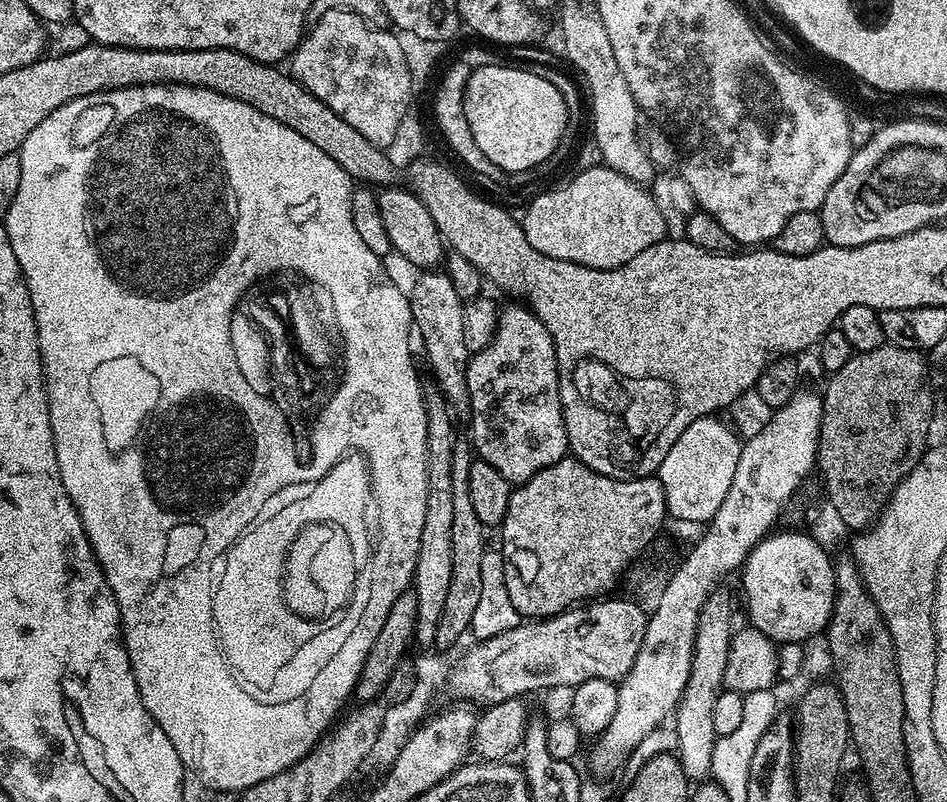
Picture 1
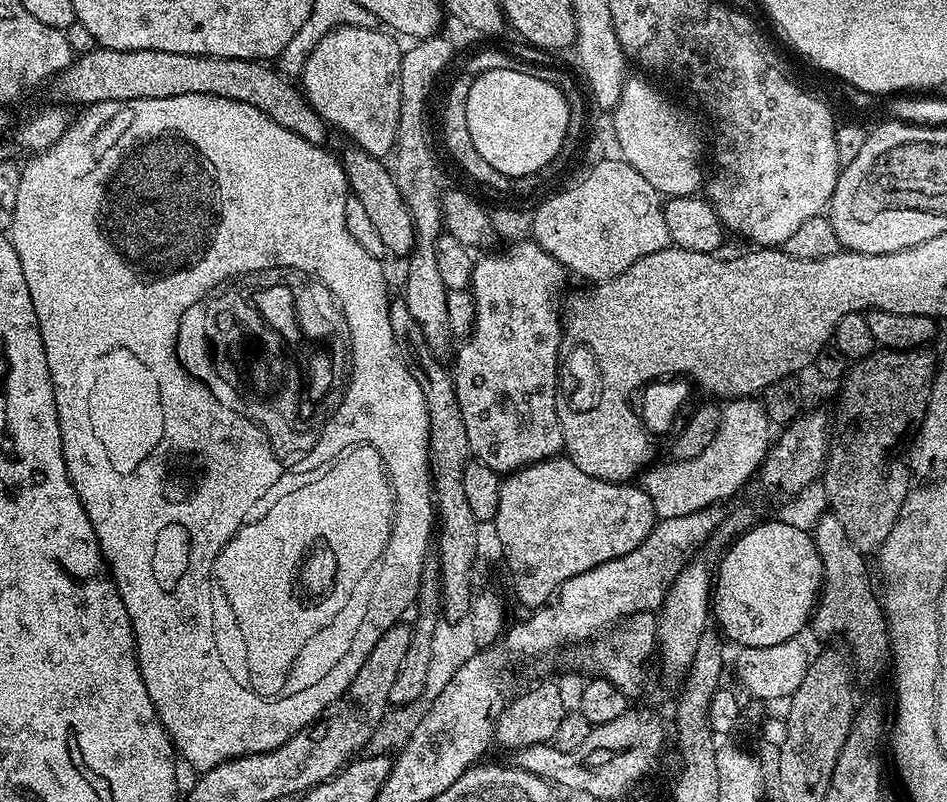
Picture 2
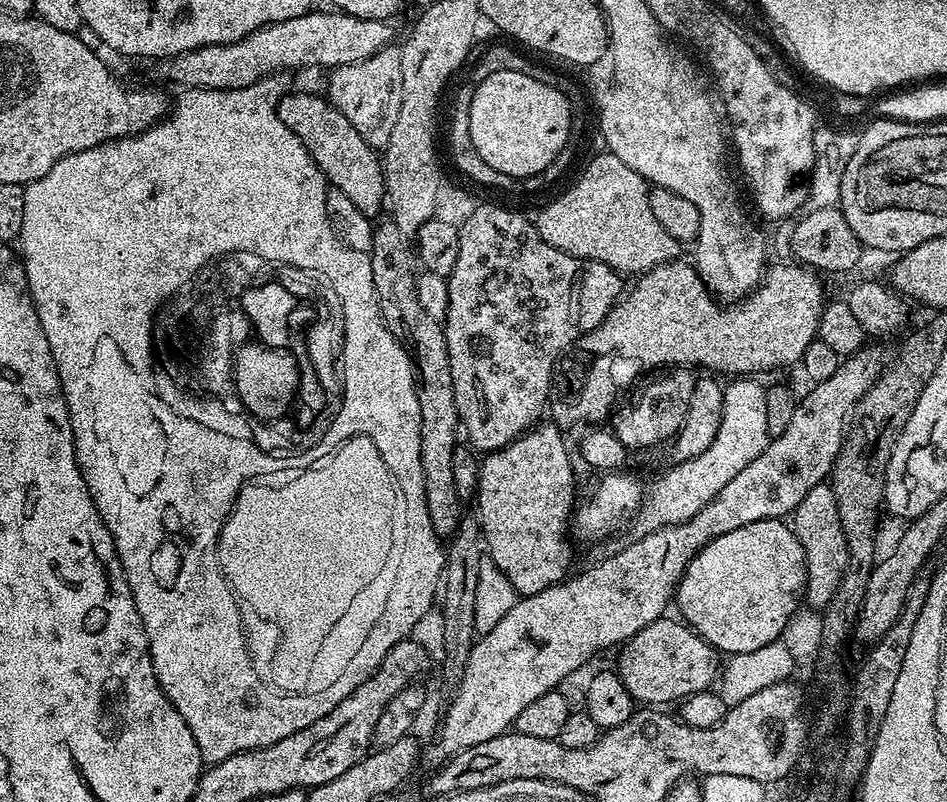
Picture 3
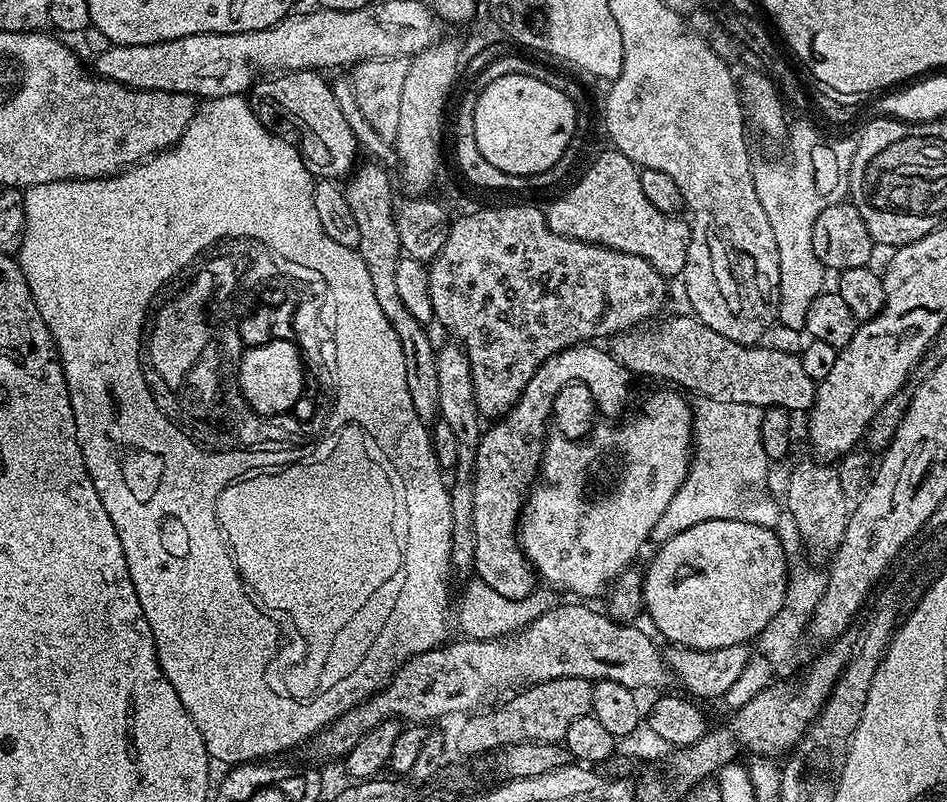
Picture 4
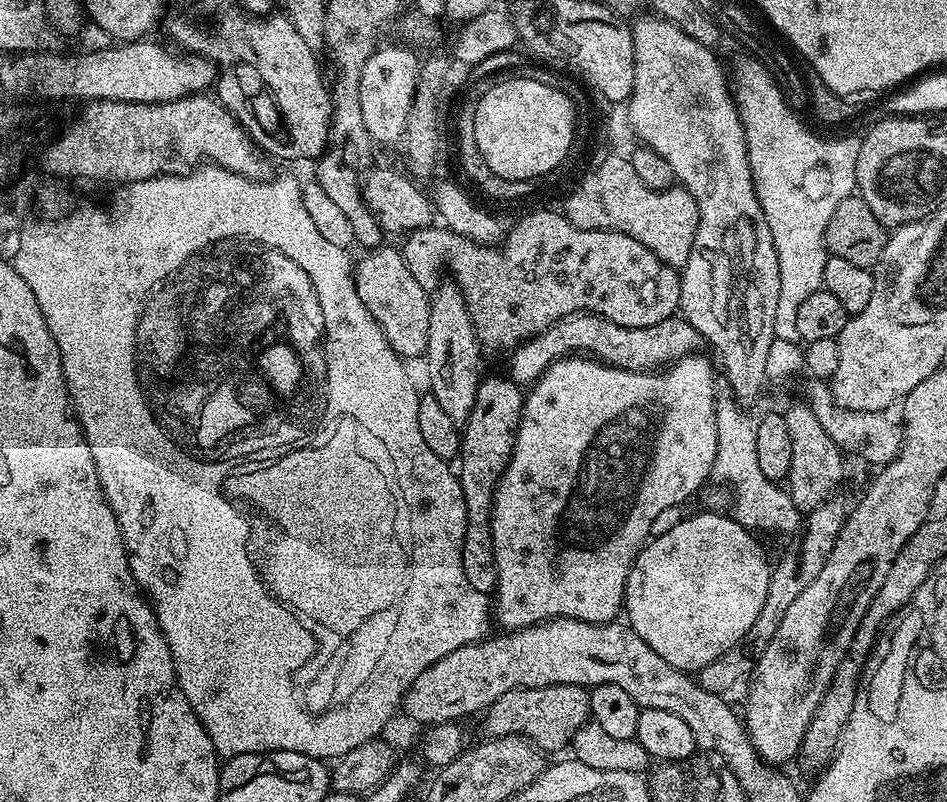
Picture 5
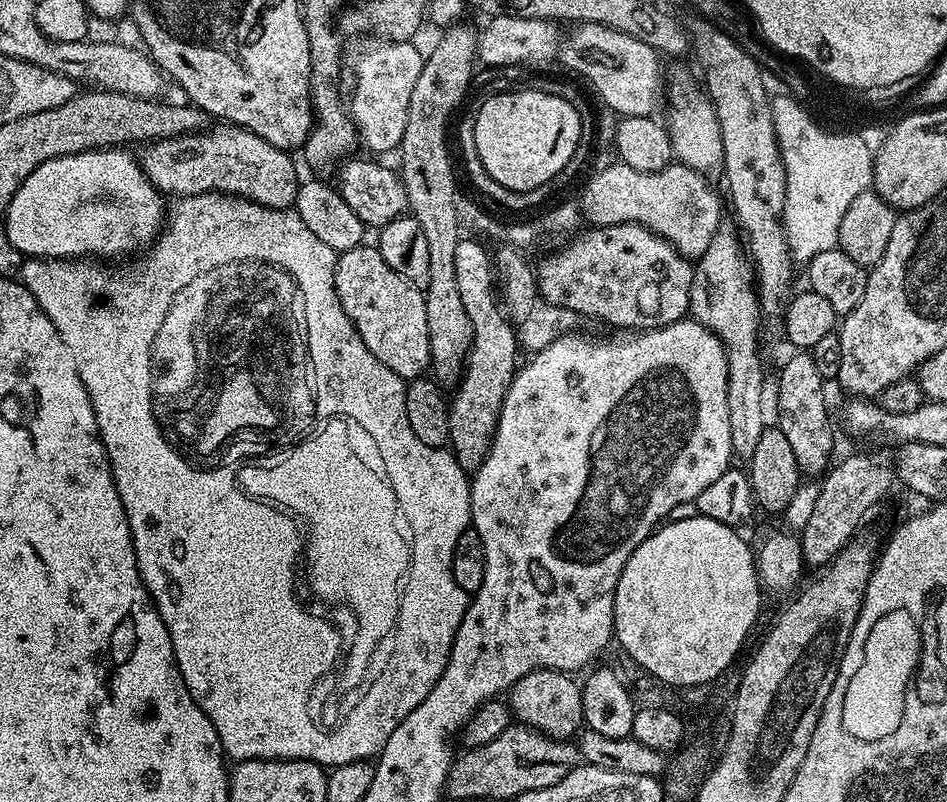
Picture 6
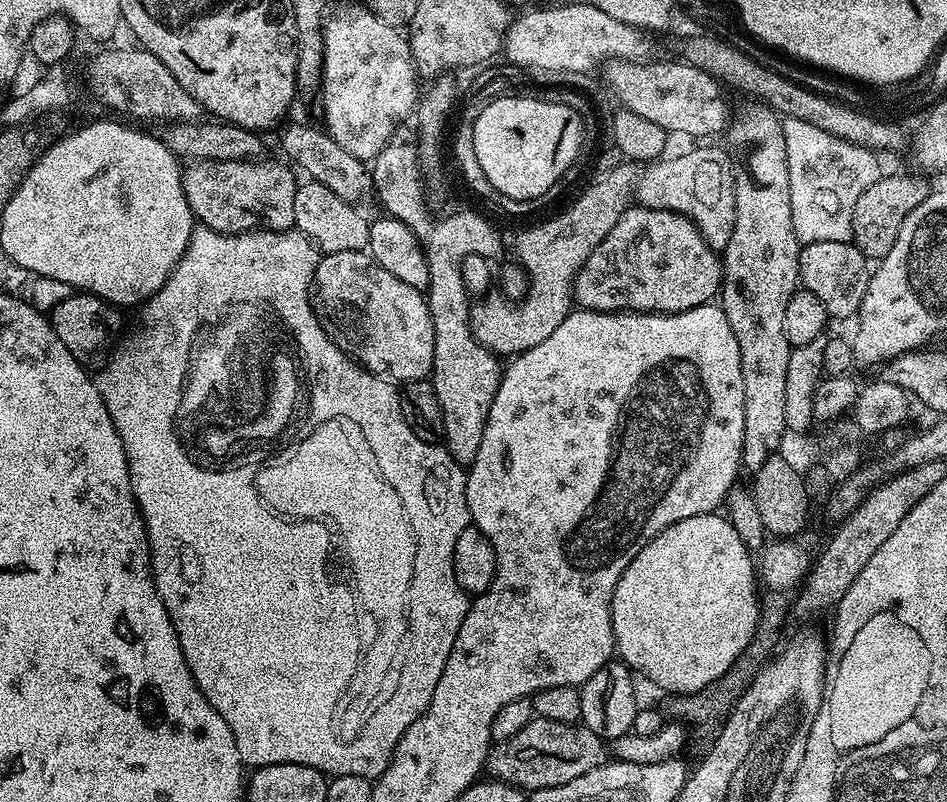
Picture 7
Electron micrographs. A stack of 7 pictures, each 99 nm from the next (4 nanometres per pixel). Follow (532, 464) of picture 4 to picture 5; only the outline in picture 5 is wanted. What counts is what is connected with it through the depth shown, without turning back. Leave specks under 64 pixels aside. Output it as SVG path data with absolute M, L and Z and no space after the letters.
M485 375L478 386L478 398L474 398L474 410L471 411L467 423L462 426L458 475L462 486L462 498L466 498L466 514L468 515L468 525L462 542L462 574L466 574L466 582L470 582L474 590L485 594L492 594L496 591L496 563L492 545L492 525L489 520L492 514L492 499L498 482L506 470L508 460L512 456L512 447L516 441L516 428L520 425L520 412L524 409L524 397L525 393L522 388L507 375Z

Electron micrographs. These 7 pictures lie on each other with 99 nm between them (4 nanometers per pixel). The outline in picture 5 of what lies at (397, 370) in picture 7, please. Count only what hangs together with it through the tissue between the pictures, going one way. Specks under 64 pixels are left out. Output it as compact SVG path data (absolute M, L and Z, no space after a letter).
M381 246L363 253L361 260L354 264L356 289L358 298L370 310L370 314L378 322L382 334L386 334L386 342L401 358L408 356L424 356L430 336L430 296L410 274L410 266L406 266L404 253L399 247Z

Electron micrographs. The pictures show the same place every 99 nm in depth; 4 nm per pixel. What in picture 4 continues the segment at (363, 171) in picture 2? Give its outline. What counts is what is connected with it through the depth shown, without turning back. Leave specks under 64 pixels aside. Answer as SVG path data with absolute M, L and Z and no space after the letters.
M305 70L261 79L250 89L250 103L256 117L266 125L273 123L272 104L280 111L280 120L285 128L283 131L296 132L300 156L313 177L344 178L357 167L358 145L334 98L331 83L320 76L323 75L319 71Z

